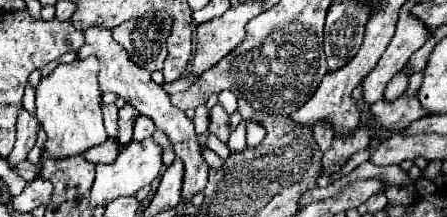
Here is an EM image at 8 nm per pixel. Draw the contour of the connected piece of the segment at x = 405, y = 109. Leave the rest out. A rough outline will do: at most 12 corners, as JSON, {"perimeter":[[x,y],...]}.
{"perimeter":[[417,94],[371,106],[371,116],[387,130],[403,130],[429,112]]}

